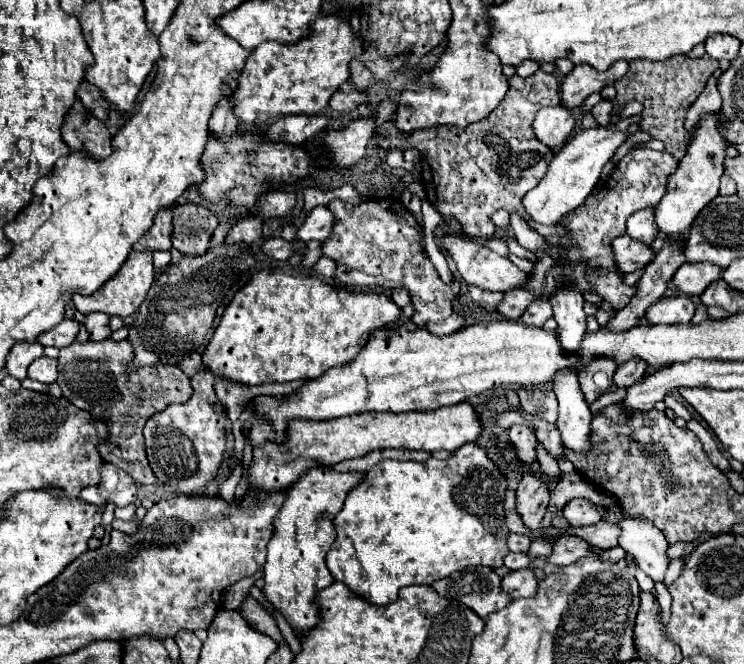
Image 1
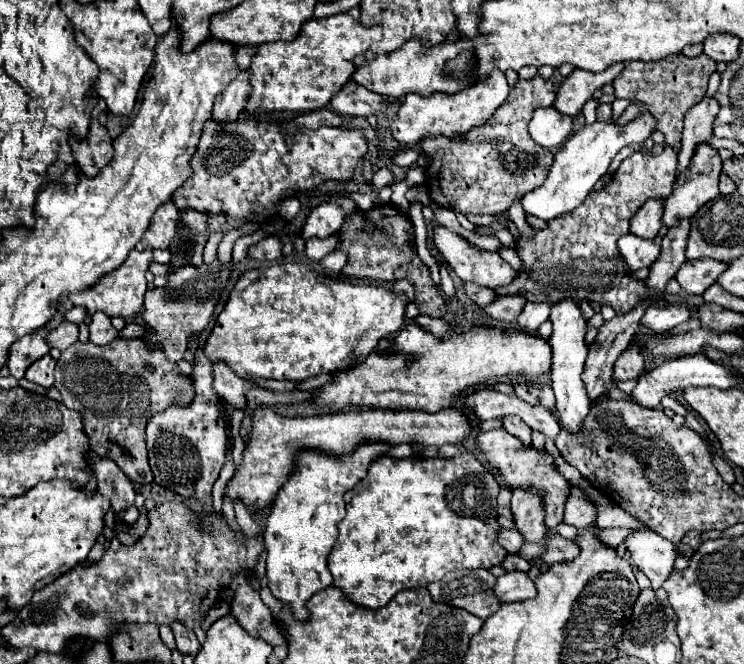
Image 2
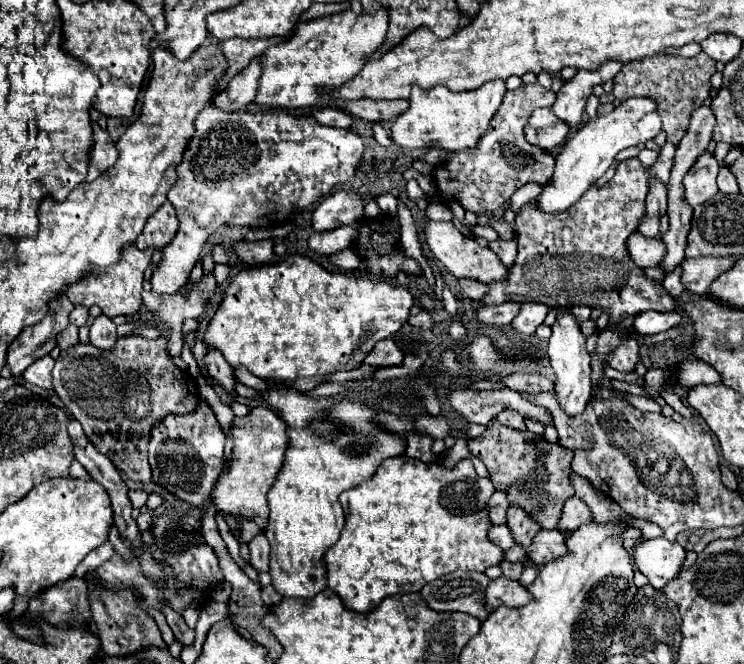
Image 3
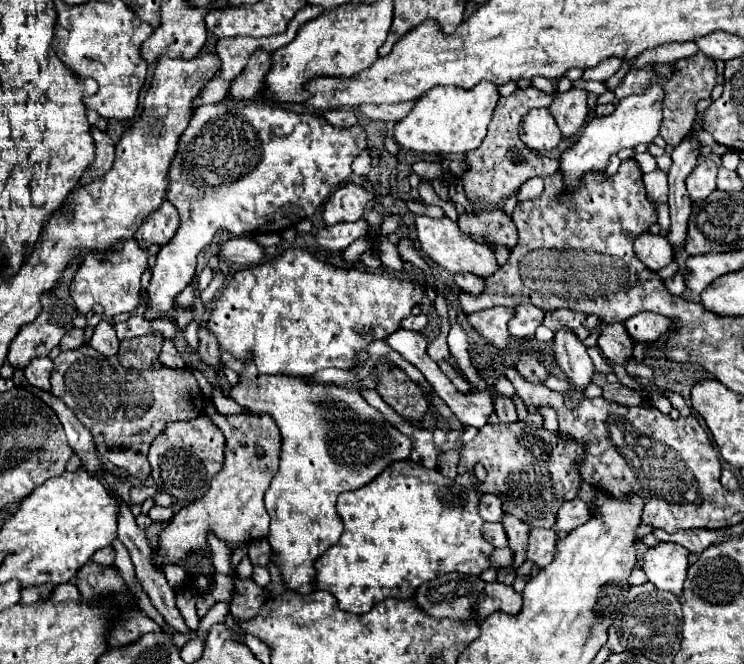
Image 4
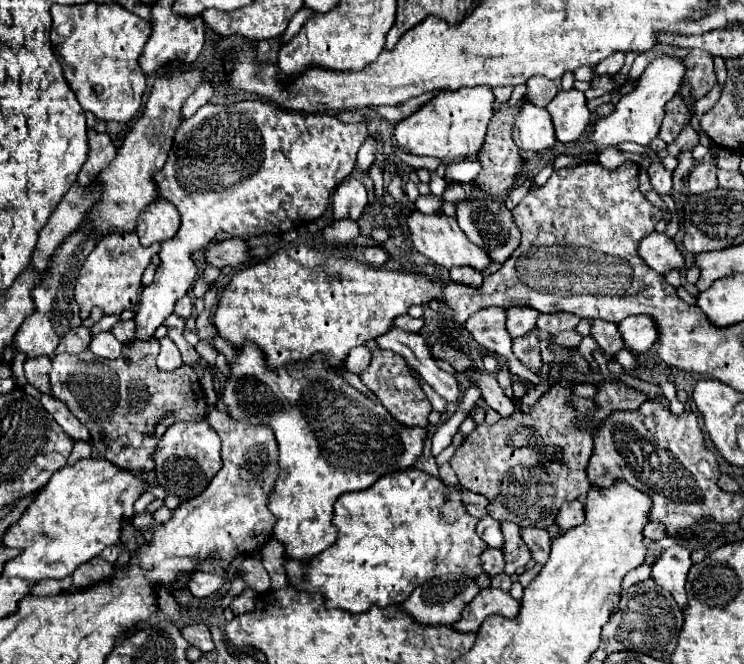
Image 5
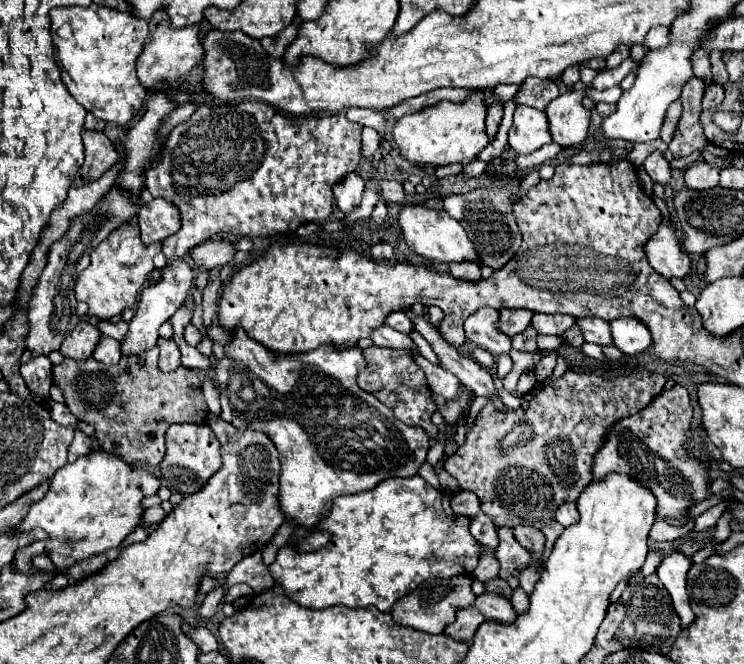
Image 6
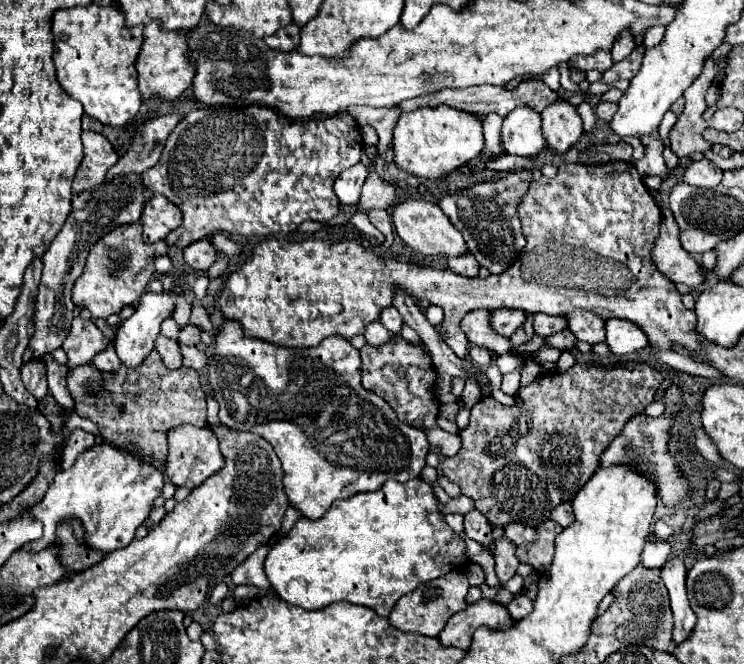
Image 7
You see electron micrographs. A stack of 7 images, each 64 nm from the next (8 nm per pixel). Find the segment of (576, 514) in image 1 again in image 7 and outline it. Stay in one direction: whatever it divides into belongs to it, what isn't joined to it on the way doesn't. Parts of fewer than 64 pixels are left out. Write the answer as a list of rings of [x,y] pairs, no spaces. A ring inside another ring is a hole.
[[[564,502],[560,504],[560,508],[554,508],[552,510],[552,516],[550,516],[554,522],[558,522],[562,528],[570,526],[574,522],[574,512],[572,512],[572,504],[570,502]]]

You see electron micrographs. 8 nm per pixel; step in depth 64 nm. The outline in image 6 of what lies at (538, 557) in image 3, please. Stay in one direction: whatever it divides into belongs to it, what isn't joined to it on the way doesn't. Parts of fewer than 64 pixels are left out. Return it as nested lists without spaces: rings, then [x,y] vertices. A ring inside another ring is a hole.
[[[516,526],[516,528],[514,528],[514,536],[518,538],[518,542],[520,542],[524,548],[532,550],[532,552],[538,554],[538,556],[546,550],[546,546],[544,546],[544,536],[542,536],[540,530],[534,530],[534,528],[528,528],[528,526]]]

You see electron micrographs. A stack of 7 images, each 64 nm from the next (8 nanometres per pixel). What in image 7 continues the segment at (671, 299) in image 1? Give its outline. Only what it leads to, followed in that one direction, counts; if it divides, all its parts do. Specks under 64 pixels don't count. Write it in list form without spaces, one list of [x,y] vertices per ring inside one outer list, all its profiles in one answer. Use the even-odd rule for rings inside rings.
[[[612,318],[606,322],[606,344],[610,346],[612,354],[624,356],[646,348],[648,336],[640,332],[636,324],[622,318]]]

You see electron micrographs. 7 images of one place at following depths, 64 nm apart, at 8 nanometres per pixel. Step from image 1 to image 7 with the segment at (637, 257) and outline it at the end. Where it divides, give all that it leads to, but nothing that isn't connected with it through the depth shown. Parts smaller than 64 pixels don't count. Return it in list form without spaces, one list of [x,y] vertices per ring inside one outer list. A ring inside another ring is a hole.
[[[670,208],[662,210],[660,234],[652,246],[652,260],[656,268],[674,282],[682,282],[686,286],[700,286],[702,284],[702,270],[698,262],[684,252],[678,240],[678,224],[672,216]]]

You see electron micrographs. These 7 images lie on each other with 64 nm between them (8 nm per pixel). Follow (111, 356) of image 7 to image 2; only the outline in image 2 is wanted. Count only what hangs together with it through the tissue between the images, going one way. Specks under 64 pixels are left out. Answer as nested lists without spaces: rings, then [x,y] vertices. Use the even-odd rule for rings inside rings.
[[[104,312],[92,314],[88,328],[90,328],[90,340],[100,346],[110,344],[118,336],[118,330],[110,324],[110,318]]]

